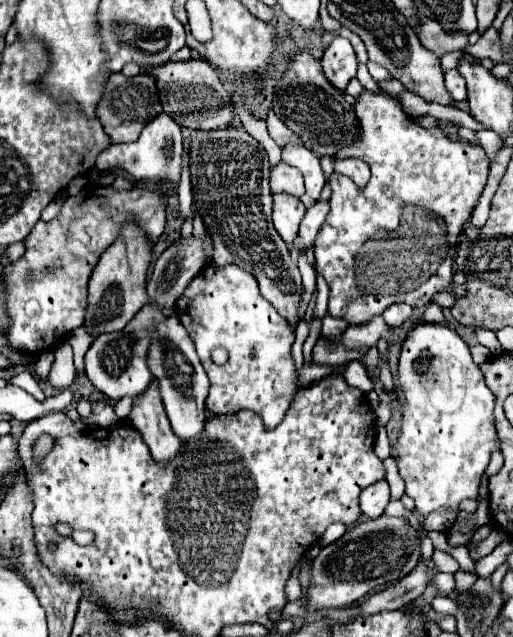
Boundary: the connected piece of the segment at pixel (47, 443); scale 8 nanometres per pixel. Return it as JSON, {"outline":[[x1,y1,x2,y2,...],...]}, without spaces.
{"outline":[[41,437,39,441,37,441,37,445,33,447,33,457,37,459,37,461,41,461,51,449,53,449,53,439,51,437]]}

